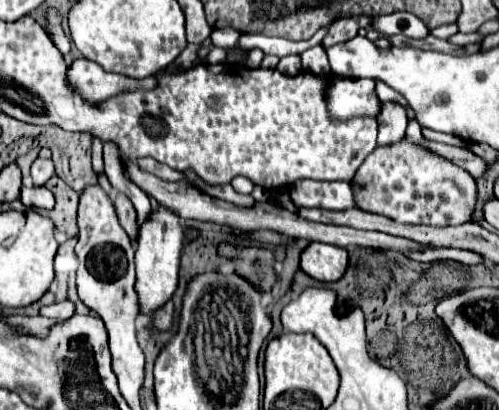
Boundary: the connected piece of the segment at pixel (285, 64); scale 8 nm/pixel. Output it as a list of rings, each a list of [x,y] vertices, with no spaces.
[[[286,55],[286,57],[282,57],[276,69],[280,69],[282,73],[288,73],[288,75],[300,73],[300,71],[302,71],[302,63],[300,63],[300,55]]]

